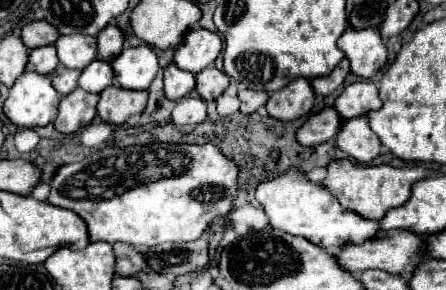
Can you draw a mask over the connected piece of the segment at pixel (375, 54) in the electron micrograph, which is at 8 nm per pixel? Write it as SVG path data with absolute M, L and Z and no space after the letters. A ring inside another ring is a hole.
M346 29L338 39L338 47L346 53L352 73L364 79L370 79L388 61L388 51L378 29Z

